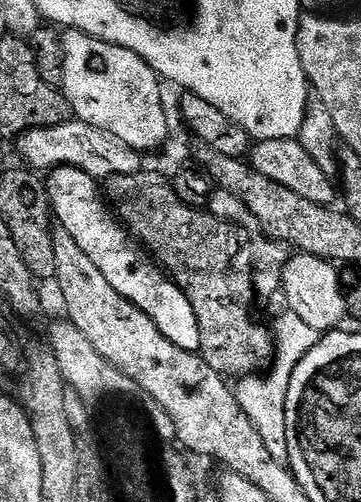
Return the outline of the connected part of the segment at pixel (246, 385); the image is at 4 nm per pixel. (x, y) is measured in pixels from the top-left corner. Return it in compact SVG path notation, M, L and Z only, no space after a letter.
M291 309L284 310L276 324L272 326L276 347L280 349L280 358L274 374L266 380L252 380L250 377L241 377L234 388L235 400L241 409L248 415L249 421L256 427L257 433L264 441L269 453L278 459L285 459L287 454L287 412L284 402L284 386L286 380L294 373L296 365L301 362L304 354L318 344L320 334L310 328L304 320Z

